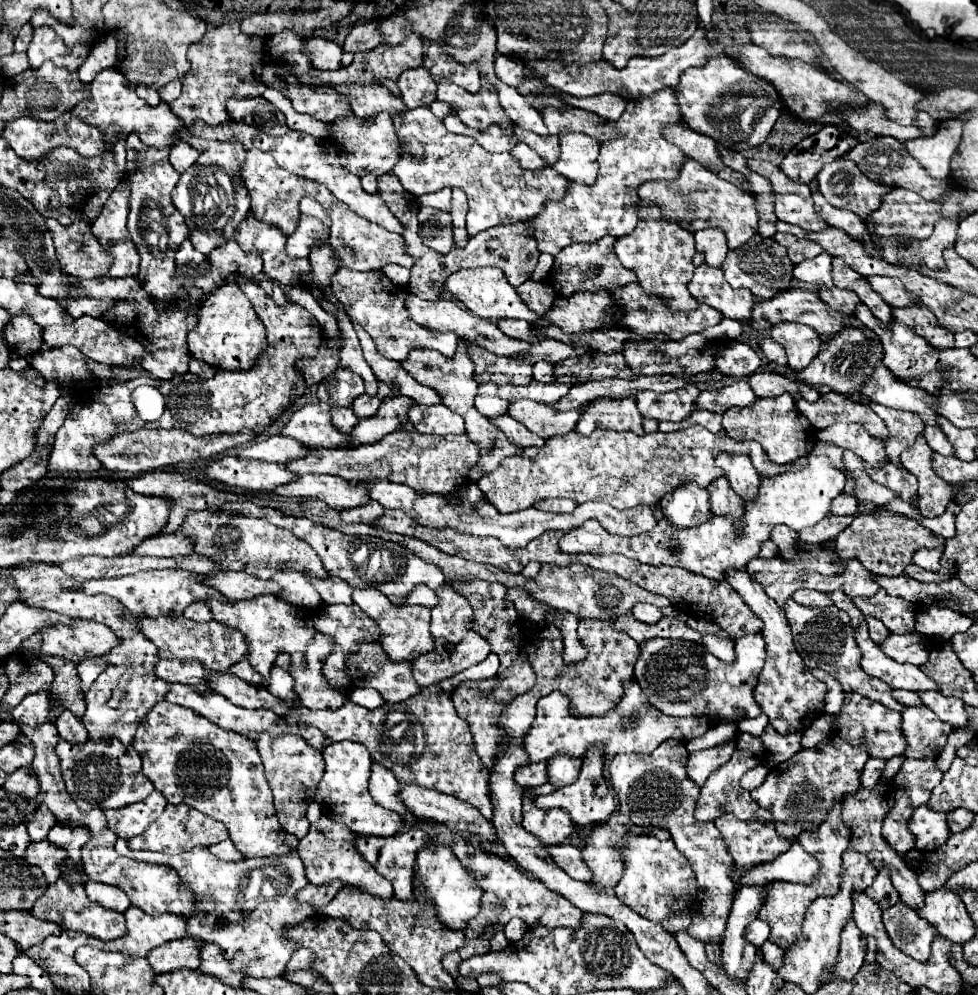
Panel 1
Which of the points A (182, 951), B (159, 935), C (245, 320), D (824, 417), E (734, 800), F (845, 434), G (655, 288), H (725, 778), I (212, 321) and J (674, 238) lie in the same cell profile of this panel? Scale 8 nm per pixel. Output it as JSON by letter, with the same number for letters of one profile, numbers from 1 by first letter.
{"A":1,"B":2,"C":3,"D":4,"E":5,"F":6,"G":7,"H":5,"I":3,"J":7}

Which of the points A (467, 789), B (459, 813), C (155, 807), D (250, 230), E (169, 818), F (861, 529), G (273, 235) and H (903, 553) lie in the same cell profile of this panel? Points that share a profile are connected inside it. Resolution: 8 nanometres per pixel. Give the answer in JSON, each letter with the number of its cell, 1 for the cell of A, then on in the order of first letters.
{"A":1,"B":2,"C":3,"D":4,"E":5,"F":6,"G":4,"H":6}

